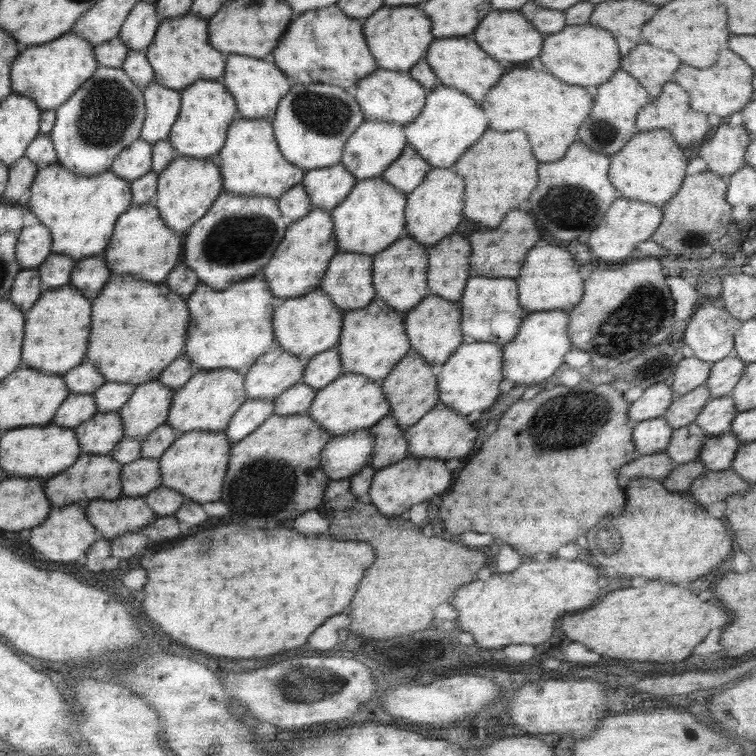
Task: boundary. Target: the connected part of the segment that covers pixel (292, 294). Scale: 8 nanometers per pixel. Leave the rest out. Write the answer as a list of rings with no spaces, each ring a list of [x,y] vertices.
[[[313,209],[304,218],[296,220],[286,229],[282,244],[263,268],[262,278],[277,301],[296,298],[314,291],[321,284],[326,266],[338,254],[334,225],[330,212]]]

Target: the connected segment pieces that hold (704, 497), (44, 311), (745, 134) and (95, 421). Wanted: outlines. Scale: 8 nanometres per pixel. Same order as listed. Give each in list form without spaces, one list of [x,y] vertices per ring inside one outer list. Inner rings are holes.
[[[731,468],[723,471],[705,469],[700,478],[688,488],[688,492],[696,502],[708,506],[712,502],[726,500],[730,494],[744,494],[748,492],[750,484]]]
[[[69,284],[41,293],[25,312],[25,329],[20,369],[34,369],[62,376],[85,361],[90,334],[92,304]]]
[[[720,124],[714,128],[713,136],[700,148],[699,157],[706,160],[708,170],[718,176],[732,176],[747,163],[746,149],[752,135],[742,125]]]
[[[96,413],[73,430],[81,452],[89,455],[108,455],[123,437],[122,419],[118,413]]]

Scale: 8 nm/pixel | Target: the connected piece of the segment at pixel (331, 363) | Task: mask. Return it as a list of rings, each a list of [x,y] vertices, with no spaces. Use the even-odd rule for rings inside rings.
[[[334,348],[310,358],[300,382],[320,390],[342,374],[343,368],[339,352]]]

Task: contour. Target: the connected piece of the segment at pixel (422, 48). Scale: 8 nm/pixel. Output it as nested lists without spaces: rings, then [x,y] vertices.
[[[382,6],[363,23],[363,33],[370,52],[380,69],[408,73],[420,62],[435,41],[429,18],[419,6]]]

